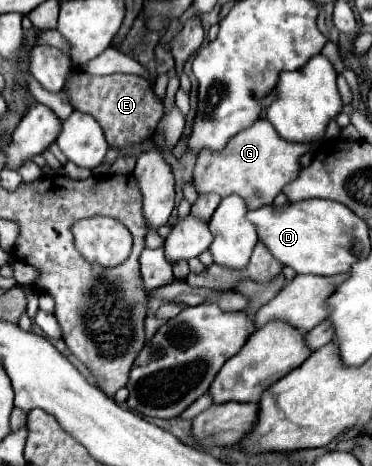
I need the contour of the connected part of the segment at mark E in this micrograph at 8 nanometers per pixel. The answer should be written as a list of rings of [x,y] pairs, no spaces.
[[[73,70],[67,76],[67,82],[61,90],[71,102],[73,110],[91,114],[103,128],[105,138],[111,148],[131,148],[145,142],[151,132],[155,132],[161,116],[163,102],[155,96],[149,80],[131,74],[113,74],[113,76],[91,76],[81,70]]]

